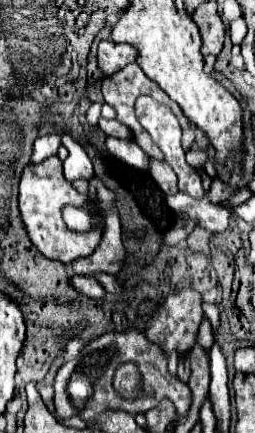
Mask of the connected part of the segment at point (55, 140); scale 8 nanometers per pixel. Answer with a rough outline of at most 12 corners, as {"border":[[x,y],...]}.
{"border":[[61,135],[39,137],[33,145],[31,163],[57,155]]}

